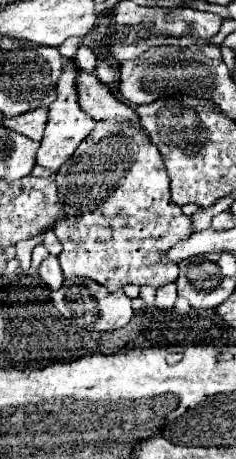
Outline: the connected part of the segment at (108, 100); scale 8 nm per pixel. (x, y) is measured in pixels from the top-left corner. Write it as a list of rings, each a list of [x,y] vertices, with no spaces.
[[[76,66],[76,92],[78,92],[78,104],[80,104],[80,108],[86,114],[90,114],[92,118],[96,118],[96,120],[136,120],[136,124],[140,120],[130,106],[126,106],[124,102],[116,100],[114,94],[104,84],[100,84],[94,74],[82,70],[80,66]]]

